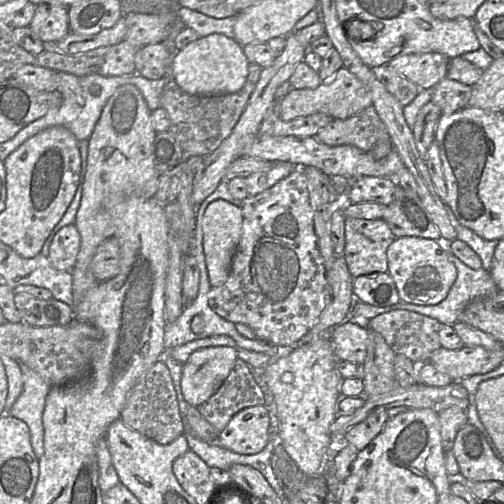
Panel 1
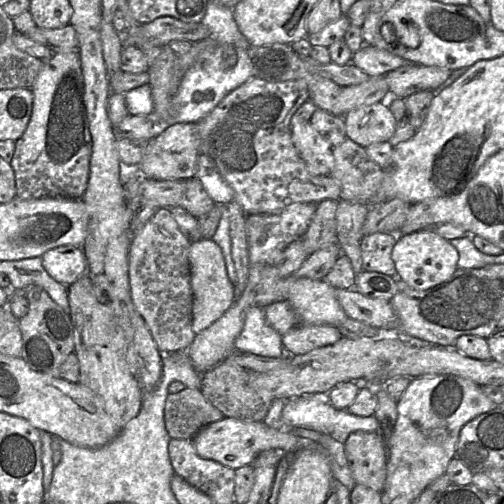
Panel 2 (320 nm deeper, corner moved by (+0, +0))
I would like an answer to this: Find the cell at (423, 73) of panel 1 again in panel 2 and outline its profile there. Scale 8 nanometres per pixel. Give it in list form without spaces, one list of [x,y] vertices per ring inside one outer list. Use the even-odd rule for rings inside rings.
[[[364,44],[351,58],[352,64],[360,68],[369,76],[386,75],[409,61],[382,48]]]

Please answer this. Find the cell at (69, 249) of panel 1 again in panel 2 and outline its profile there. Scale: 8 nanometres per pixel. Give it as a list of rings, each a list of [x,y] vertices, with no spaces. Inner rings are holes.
[[[60,246],[47,251],[41,258],[46,272],[66,287],[76,282],[88,269],[84,250],[79,246]]]

